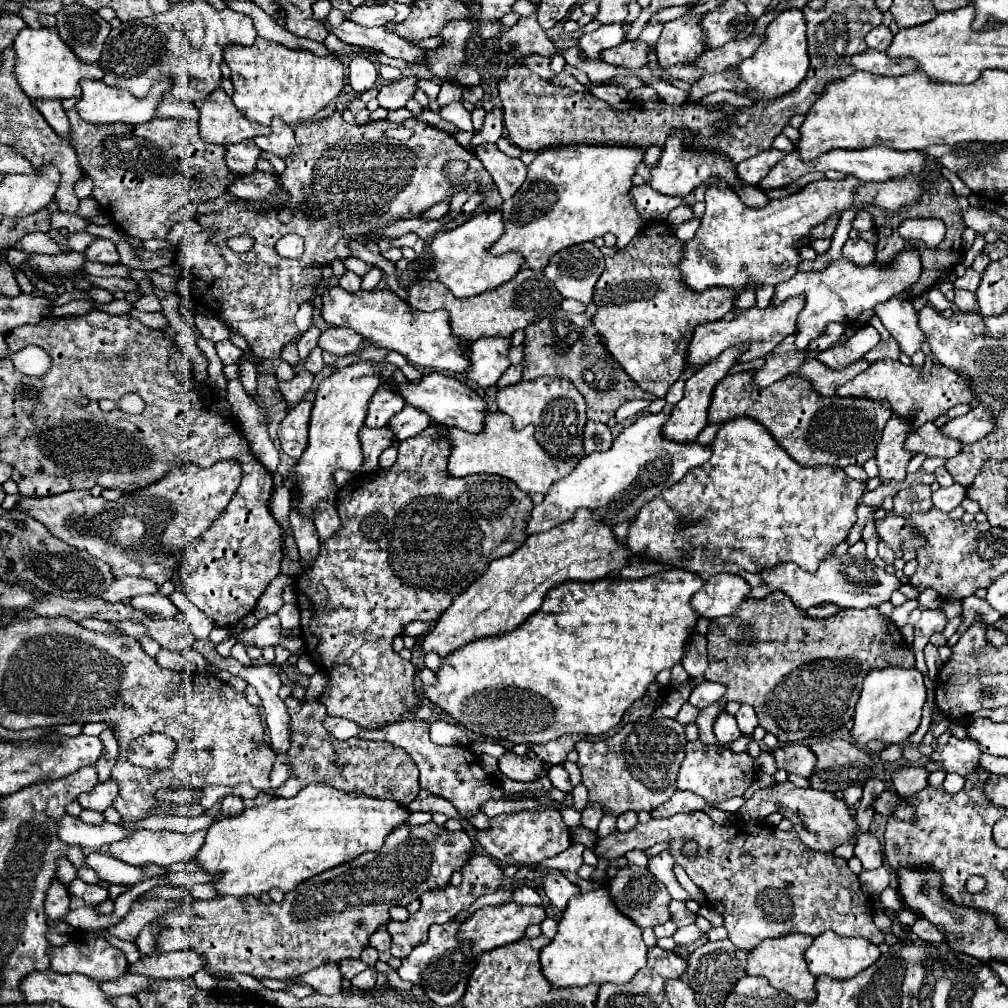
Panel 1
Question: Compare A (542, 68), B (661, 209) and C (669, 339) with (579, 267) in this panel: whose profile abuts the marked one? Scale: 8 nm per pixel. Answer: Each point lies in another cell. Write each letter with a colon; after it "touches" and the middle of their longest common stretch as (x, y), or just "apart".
A: apart
B: apart
C: touches (598, 278)

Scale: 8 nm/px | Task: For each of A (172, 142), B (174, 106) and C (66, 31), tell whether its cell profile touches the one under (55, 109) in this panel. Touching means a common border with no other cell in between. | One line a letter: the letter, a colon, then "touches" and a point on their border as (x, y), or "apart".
A: touches (69, 125)
B: apart
C: apart

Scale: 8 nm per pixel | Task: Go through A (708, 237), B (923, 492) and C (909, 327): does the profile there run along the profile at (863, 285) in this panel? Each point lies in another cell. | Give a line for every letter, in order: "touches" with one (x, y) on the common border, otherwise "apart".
A: touches (788, 279)
B: apart
C: touches (884, 301)

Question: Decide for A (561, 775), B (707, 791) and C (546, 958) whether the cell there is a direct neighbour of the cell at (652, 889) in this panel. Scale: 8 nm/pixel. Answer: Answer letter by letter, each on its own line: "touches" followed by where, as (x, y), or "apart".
A: apart
B: apart
C: touches (621, 911)

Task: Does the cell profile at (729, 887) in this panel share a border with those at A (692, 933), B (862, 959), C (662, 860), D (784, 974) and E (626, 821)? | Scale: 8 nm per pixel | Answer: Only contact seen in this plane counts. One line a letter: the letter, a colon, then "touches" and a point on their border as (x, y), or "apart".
A: apart
B: touches (848, 936)
C: touches (671, 855)
D: touches (781, 937)
E: touches (627, 831)

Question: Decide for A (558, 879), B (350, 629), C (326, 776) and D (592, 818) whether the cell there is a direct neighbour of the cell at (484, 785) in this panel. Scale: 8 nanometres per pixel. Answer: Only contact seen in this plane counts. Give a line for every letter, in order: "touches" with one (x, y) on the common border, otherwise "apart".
A: apart
B: touches (365, 727)
C: touches (378, 740)
D: apart

